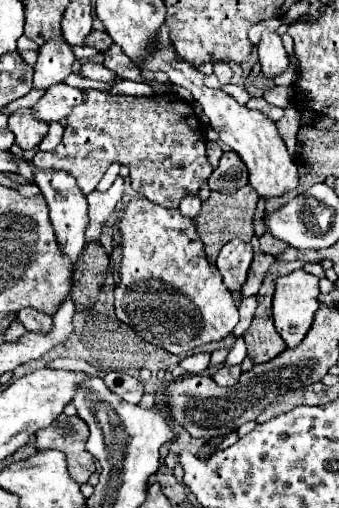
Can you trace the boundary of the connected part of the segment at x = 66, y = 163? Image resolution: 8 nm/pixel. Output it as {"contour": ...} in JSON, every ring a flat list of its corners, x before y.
{"contour":[[87,90,85,104,73,108,61,144,51,152,35,152,35,168,69,172,83,194,97,188,113,162,131,168,131,184,147,200,179,208,185,194,199,194,201,180,213,172,205,156,205,134,193,108,175,92,153,96,113,96,101,90]]}

